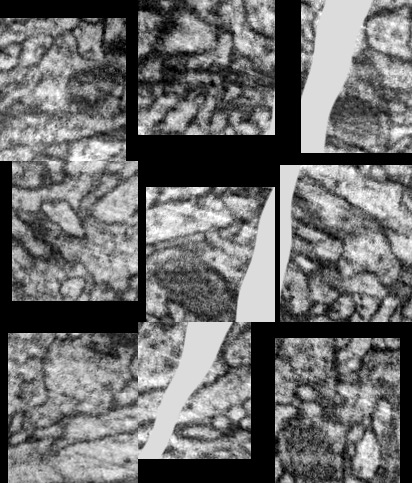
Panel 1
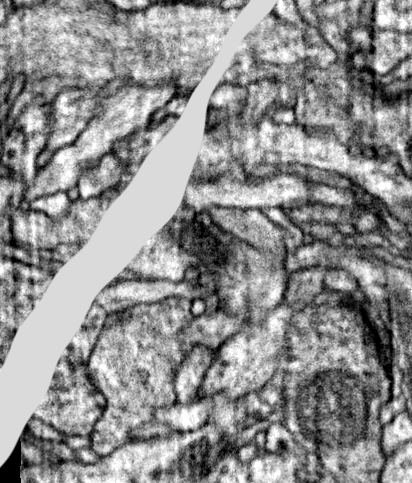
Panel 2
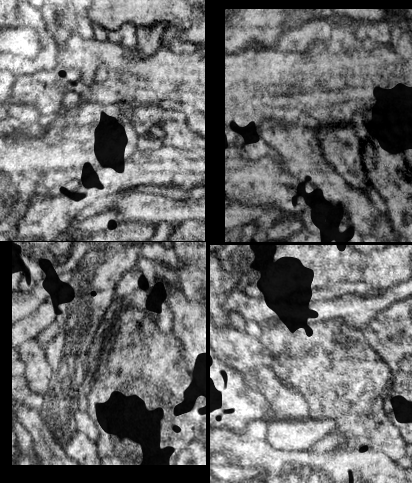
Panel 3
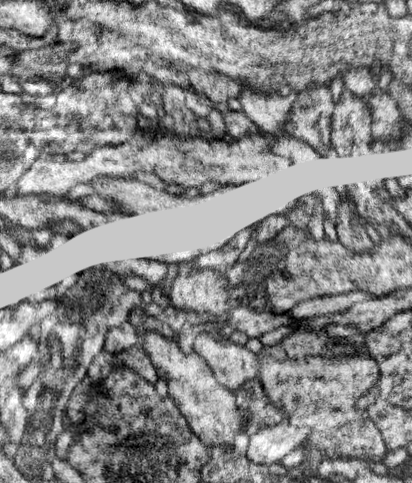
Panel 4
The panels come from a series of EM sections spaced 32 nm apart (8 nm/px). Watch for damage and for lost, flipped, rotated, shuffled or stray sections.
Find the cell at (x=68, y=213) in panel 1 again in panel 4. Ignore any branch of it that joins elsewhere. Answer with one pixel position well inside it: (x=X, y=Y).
(x=351, y=230)

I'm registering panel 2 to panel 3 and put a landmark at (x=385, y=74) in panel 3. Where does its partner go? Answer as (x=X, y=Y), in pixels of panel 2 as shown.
(x=21, y=34)

